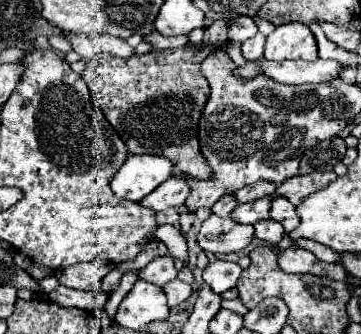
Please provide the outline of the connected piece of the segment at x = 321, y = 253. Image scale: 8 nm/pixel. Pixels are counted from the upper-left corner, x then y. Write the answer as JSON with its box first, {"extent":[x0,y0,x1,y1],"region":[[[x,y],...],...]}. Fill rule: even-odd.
{"extent":[295,241,341,263],"region":[[[295,241],[295,245],[311,251],[319,261],[325,261],[325,263],[341,263],[341,255],[339,253],[333,253],[331,249],[325,249],[323,245],[315,245],[313,241]]]}

